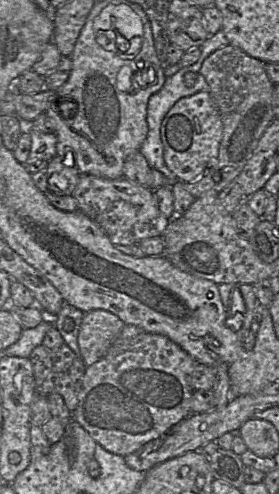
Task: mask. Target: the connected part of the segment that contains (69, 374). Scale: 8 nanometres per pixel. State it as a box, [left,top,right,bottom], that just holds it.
[29,342,87,413]

